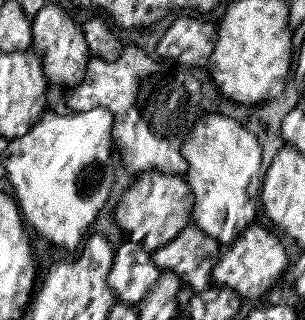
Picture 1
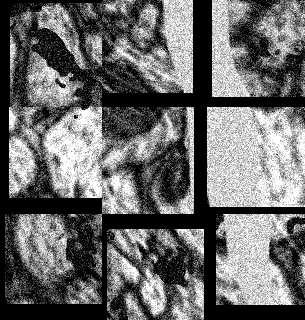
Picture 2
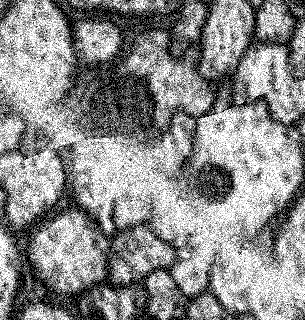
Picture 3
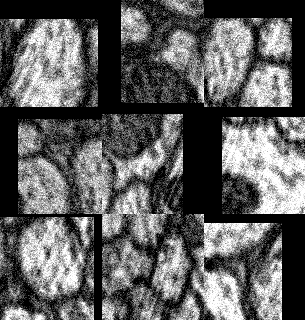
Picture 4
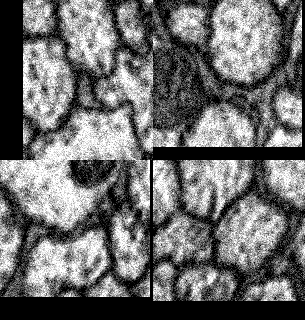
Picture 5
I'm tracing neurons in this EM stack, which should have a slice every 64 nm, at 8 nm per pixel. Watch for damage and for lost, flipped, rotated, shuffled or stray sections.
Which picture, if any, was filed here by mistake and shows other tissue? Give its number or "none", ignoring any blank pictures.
none

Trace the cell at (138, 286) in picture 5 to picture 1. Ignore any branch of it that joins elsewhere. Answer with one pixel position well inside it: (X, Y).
(157, 307)

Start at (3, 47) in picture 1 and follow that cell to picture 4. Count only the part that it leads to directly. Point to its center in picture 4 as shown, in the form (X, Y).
(276, 42)

